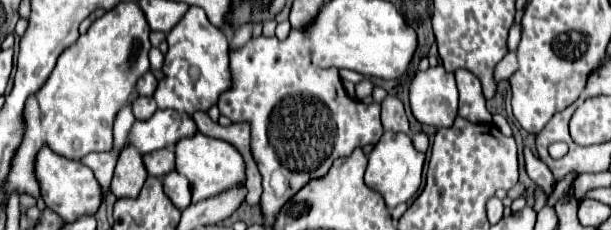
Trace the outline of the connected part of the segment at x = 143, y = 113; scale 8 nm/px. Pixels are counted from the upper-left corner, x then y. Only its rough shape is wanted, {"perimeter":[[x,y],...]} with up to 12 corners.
{"perimeter":[[153,97],[133,101],[133,115],[139,121],[151,119],[157,111]]}

